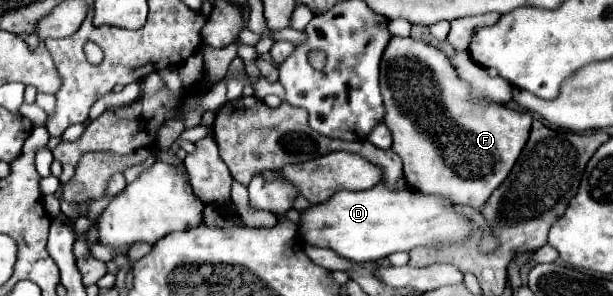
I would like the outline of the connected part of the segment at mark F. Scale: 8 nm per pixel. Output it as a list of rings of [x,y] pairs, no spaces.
[[[400,36],[390,38],[380,64],[380,92],[386,108],[384,124],[390,128],[394,138],[392,150],[404,162],[404,178],[408,188],[420,194],[448,198],[454,204],[480,208],[486,198],[506,180],[530,134],[532,116],[528,112],[516,112],[508,106],[486,102],[470,104],[468,84],[458,78],[446,54],[422,40]]]

